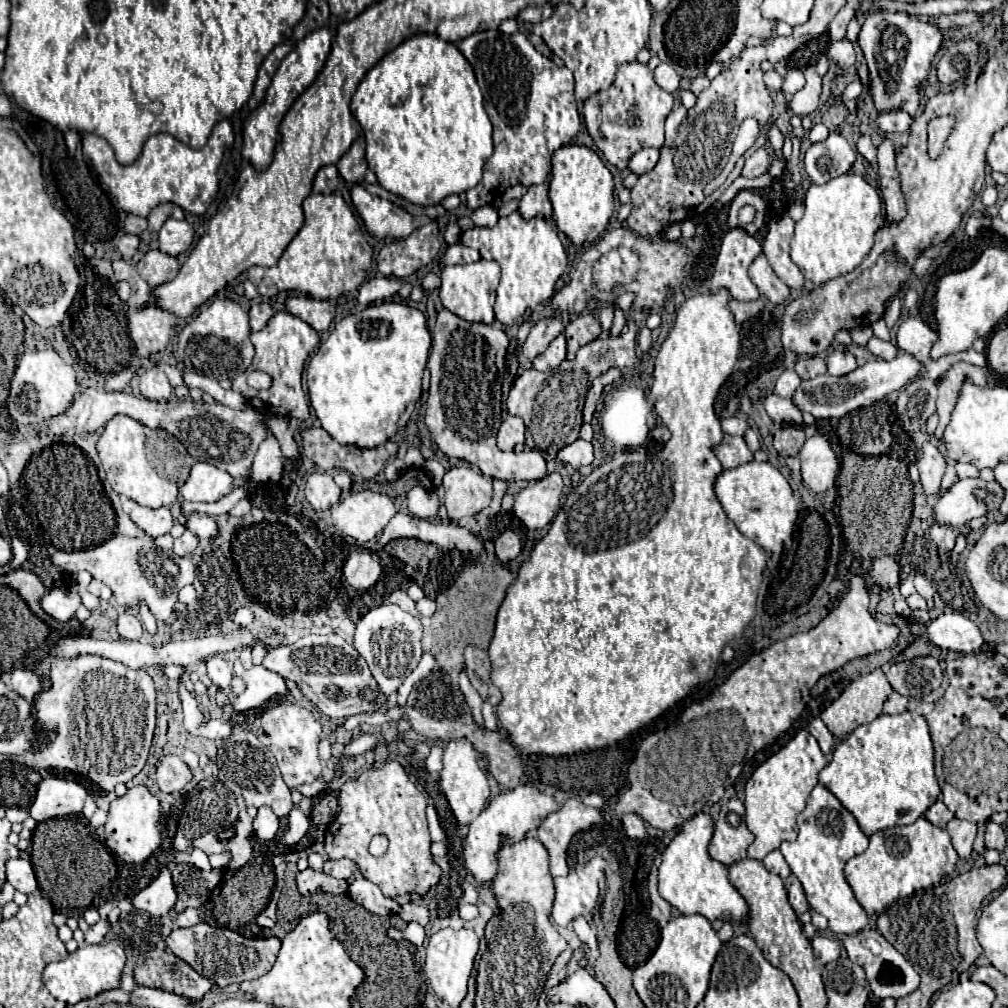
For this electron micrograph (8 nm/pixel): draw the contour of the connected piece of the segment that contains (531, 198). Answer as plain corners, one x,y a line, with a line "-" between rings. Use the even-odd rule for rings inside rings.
544,181
542,185
528,187
526,195
520,199
518,213
526,221
536,217
536,215
542,215
542,217
552,215
552,205
550,205
550,199
548,199
548,181

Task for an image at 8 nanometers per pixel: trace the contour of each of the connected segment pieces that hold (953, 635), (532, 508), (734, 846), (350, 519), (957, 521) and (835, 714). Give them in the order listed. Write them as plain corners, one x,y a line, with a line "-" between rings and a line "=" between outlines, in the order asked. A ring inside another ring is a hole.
956,611
944,613
942,617
930,621
926,633
934,645
946,651
972,653
984,645
984,637
978,625
=
552,473
544,479
532,481
518,493
514,513
528,529
546,529
558,507
562,497
562,477
=
740,799
724,803
714,827
714,837
708,847
710,857
722,865
732,865
744,859
748,845
754,841
754,835
744,821
744,803
=
368,489
348,495
332,509
334,525
344,535
350,535
360,543
366,543
374,539
378,533
382,533
382,529
394,515
394,497
374,493
=
962,479
938,497
934,505
934,521
940,525
962,527
976,517
996,511
1002,497
1004,489
996,481
=
874,669
868,675
862,675
860,679
852,681
844,693
822,713
822,721
824,725
830,729
830,733
834,733
836,739
844,739
848,737
858,725
868,723
872,719
876,719
882,713
882,703
886,701
886,697
892,693
892,687
886,679
886,675
882,673
882,669

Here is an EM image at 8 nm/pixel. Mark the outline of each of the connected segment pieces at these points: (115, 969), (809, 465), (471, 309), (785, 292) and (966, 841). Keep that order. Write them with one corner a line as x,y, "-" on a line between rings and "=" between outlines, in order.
108,941
100,945
82,945
74,953
70,953
66,959
46,965
42,979
54,999
64,1001
66,1005
76,1005
82,999
98,995
100,991
118,987
124,963
126,963
124,949
116,941
=
822,435
806,439
802,451
798,453
802,465
802,481
814,493
826,493
834,487
838,475
838,459
830,443
=
480,259
478,263
468,265
450,265
444,267
440,273
442,285
440,285
440,301
446,309
450,309
454,315
472,321
472,323
492,323
494,321
494,299
496,289
500,281
500,265
496,261
=
760,255
748,269
750,279
756,283
756,287
760,289
762,295
766,295
774,305
782,305
788,301
790,297
790,289
776,277
776,273
772,271
770,263
766,261
764,255
=
954,817
952,821
948,821
946,831
950,833
950,839
952,839
956,853
960,857
968,859
972,855
972,843
974,843
974,837
976,837
976,823
962,821
962,819

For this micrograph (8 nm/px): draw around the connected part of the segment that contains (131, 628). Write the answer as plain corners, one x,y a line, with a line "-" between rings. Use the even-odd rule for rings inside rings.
122,613
118,621
118,633
122,635
122,639
138,639
142,635
142,625
138,617
130,613

